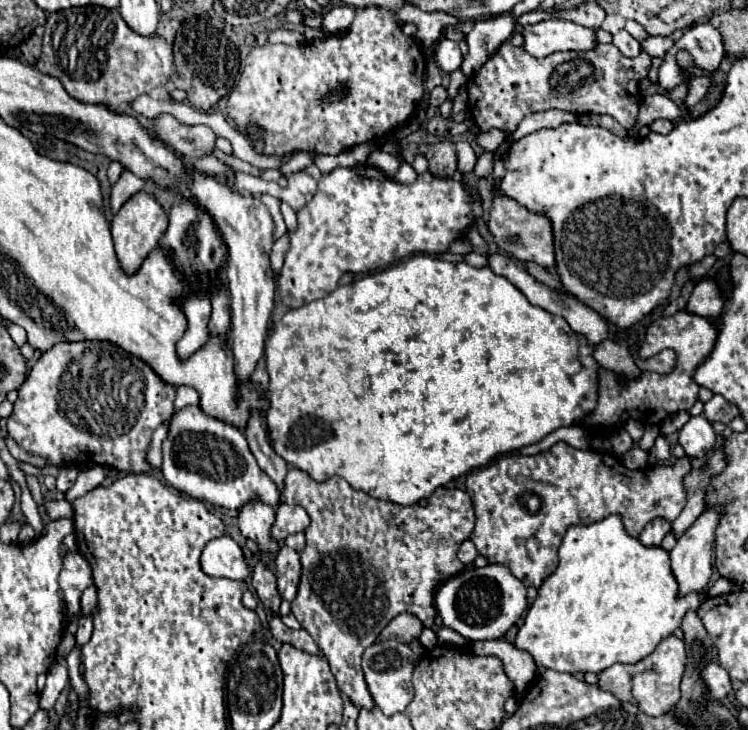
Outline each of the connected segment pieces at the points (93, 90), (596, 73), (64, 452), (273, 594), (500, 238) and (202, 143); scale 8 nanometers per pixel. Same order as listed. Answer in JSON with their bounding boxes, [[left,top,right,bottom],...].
[[35,5,175,109],[467,43,651,133],[7,341,175,473],[253,561,281,615],[489,151,555,269],[153,115,217,159]]

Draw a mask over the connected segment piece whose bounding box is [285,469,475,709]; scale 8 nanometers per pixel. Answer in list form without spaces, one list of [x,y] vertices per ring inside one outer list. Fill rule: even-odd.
[[[289,469],[285,479],[285,501],[291,505],[301,505],[311,519],[309,527],[305,529],[307,545],[299,553],[301,581],[297,597],[291,601],[291,613],[327,657],[339,691],[357,707],[373,709],[373,699],[361,671],[361,655],[369,645],[375,643],[381,629],[403,611],[417,615],[425,627],[433,625],[435,591],[463,569],[463,563],[457,559],[457,549],[459,543],[469,539],[473,533],[475,513],[471,497],[461,489],[439,487],[429,497],[425,507],[397,505],[369,497],[365,491],[355,491],[337,475],[329,481],[315,483],[305,471]]]

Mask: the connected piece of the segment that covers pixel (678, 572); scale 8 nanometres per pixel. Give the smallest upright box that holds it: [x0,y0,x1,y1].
[671,507,721,595]

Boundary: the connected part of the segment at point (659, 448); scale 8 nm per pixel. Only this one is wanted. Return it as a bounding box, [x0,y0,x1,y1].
[651,437,671,461]

